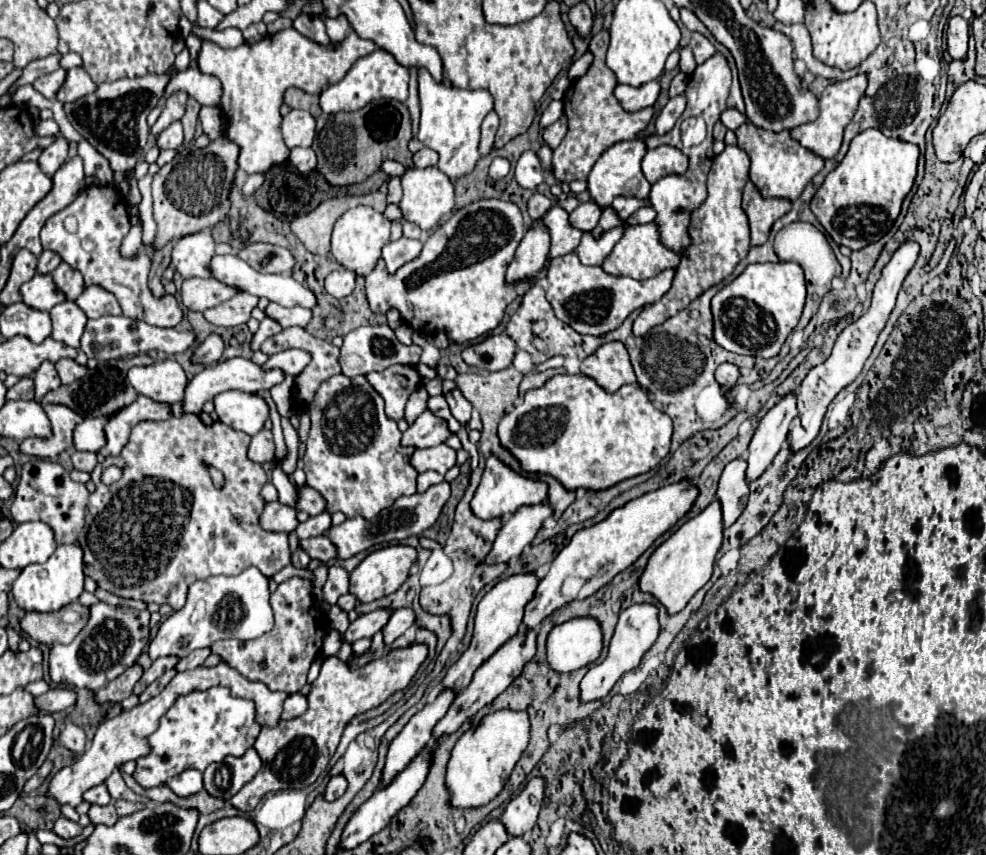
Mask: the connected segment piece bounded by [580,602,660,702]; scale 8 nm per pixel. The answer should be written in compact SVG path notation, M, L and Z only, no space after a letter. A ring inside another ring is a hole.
M632 604L626 608L616 624L616 632L612 636L610 648L608 648L608 658L602 664L596 664L588 670L588 674L580 682L580 696L584 702L590 700L600 700L608 696L612 686L618 682L618 678L634 668L638 668L642 656L650 650L650 646L656 642L656 636L660 634L660 622L658 622L658 608L654 604Z

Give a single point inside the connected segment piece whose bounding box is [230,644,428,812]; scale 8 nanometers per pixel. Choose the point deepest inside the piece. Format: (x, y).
(293, 753)

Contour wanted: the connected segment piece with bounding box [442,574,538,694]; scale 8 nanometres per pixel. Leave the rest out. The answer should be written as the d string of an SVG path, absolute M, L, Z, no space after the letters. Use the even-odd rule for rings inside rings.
M518 574L518 576L510 576L506 580L500 580L478 604L478 612L476 612L476 620L474 620L474 636L470 646L462 652L462 656L458 658L456 664L452 664L442 680L442 688L444 690L454 690L456 694L460 694L472 680L474 670L486 662L502 644L506 644L512 636L516 636L522 614L524 614L524 606L528 604L528 600L532 600L534 590L536 590L538 578L534 574Z

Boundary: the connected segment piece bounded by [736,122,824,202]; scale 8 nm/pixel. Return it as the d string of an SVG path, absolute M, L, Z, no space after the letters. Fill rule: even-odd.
M746 122L736 128L736 136L738 146L750 158L750 180L764 198L786 198L792 202L802 194L804 186L824 168L824 160L792 140L788 130L776 134Z

